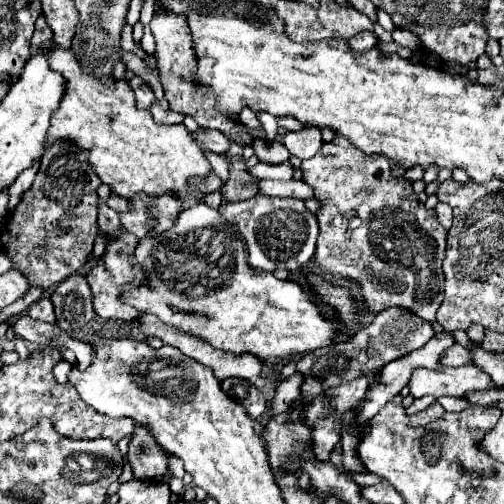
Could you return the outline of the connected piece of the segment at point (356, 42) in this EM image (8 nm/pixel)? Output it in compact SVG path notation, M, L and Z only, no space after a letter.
M362 31L362 33L358 33L354 39L350 39L350 47L352 47L354 51L362 51L362 53L374 49L376 43L378 43L378 37L376 37L374 33L368 33L368 31Z

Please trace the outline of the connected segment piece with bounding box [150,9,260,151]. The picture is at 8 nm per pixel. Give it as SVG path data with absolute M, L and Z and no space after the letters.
M156 9L154 19L150 23L150 29L156 39L156 57L158 57L158 69L160 69L160 81L165 90L165 98L170 101L170 107L174 111L180 111L184 115L192 115L198 125L210 127L210 129L220 129L224 135L228 135L230 141L238 141L242 145L252 143L258 151L260 139L252 137L248 131L244 131L244 125L230 117L230 121L222 121L224 113L216 109L216 97L212 89L202 87L196 83L196 73L198 73L198 59L192 49L192 35L188 31L188 21L184 13L174 13L170 9Z

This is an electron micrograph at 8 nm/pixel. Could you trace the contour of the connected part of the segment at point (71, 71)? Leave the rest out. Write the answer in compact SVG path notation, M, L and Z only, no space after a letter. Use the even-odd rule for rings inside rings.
M54 45L48 53L52 69L62 71L68 77L68 89L60 109L52 115L52 129L48 141L66 137L90 151L90 163L98 177L112 187L114 193L126 199L134 199L144 193L152 199L172 193L180 199L188 195L188 179L206 177L212 173L210 161L202 155L198 145L190 139L184 123L178 125L158 125L150 113L138 111L134 101L134 91L126 81L116 81L114 77L90 77L84 75L76 57L70 49Z

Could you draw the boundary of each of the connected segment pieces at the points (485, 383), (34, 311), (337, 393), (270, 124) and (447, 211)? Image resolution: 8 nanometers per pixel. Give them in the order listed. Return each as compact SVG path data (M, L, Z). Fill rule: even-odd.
M442 365L442 369L438 371L416 369L408 387L414 397L432 395L434 399L442 395L464 397L466 393L472 393L472 391L496 389L492 377L484 373L482 369L478 369L476 365L464 365L464 367L444 367Z
M42 297L40 301L36 301L28 311L26 315L30 315L32 319L38 319L38 321L46 321L46 323L56 323L56 317L54 317L54 307L52 307L52 301L48 297Z
M362 375L346 385L328 389L326 393L328 397L332 397L332 405L336 405L336 409L348 409L348 405L358 405L358 401L366 395L368 387L370 387L370 379Z
M258 112L257 115L262 122L264 131L266 132L264 141L266 143L273 142L278 130L276 118L267 112Z
M438 203L438 205L436 205L436 213L438 213L438 217L440 217L440 223L442 223L446 229L450 229L450 227L452 227L452 209L450 209L448 205L444 205L444 203Z

